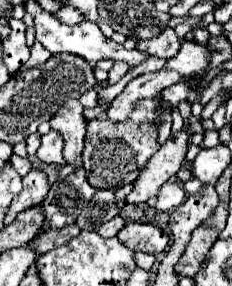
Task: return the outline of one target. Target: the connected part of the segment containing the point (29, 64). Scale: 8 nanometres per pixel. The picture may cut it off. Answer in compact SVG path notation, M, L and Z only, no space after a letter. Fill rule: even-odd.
M35 42L33 48L31 48L31 58L29 58L21 68L19 68L19 72L21 72L21 70L27 70L27 68L37 68L37 66L45 64L49 58L51 58L49 50L45 50L39 42Z

